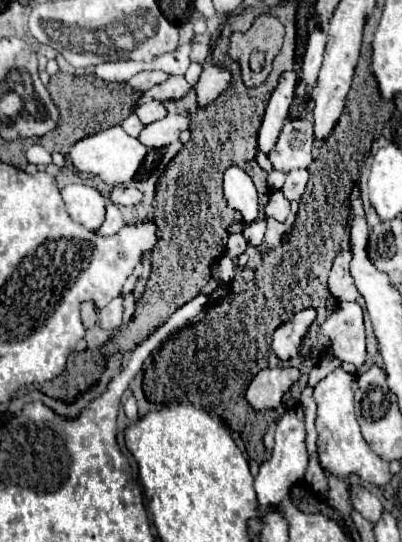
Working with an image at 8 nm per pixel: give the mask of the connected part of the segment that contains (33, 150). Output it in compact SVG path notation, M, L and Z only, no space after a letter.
M30 145L26 151L26 159L28 163L34 163L34 165L48 165L52 161L50 153L40 145Z

